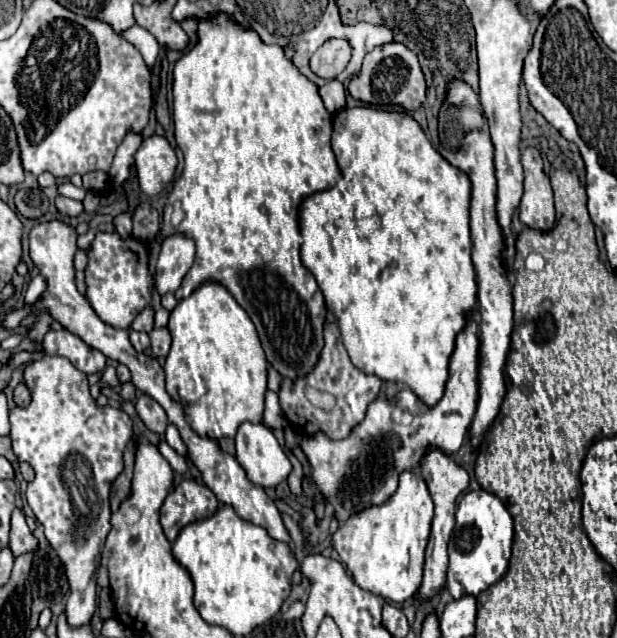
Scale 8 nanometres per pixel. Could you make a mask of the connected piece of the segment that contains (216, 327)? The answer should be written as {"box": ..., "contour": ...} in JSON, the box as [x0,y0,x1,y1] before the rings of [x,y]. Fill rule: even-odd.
{"box":[166,283,268,439],"contour":[[[202,283],[188,299],[182,299],[176,309],[170,313],[168,323],[172,335],[172,349],[166,357],[166,391],[174,401],[188,403],[184,407],[186,421],[200,437],[234,439],[236,429],[244,421],[262,423],[264,417],[264,397],[266,397],[266,381],[268,381],[268,363],[258,341],[254,323],[246,315],[246,311],[234,301],[226,287],[218,283]]]}

